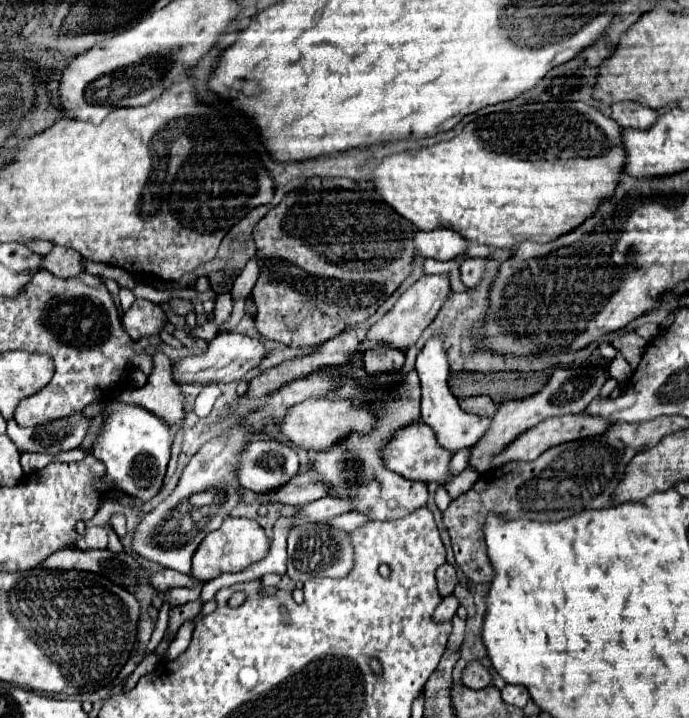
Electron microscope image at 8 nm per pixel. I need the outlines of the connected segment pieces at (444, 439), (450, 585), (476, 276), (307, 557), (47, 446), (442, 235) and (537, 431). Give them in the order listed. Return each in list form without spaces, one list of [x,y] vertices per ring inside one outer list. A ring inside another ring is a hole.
[[[431,338],[425,348],[421,350],[421,354],[417,356],[417,364],[415,370],[419,374],[421,380],[421,420],[435,432],[439,444],[445,450],[451,450],[453,454],[463,450],[463,448],[471,448],[477,444],[477,440],[485,434],[491,418],[485,416],[477,416],[477,414],[467,414],[459,408],[457,398],[451,394],[449,390],[449,364],[447,364],[447,354],[443,348],[443,338]]]
[[[447,562],[441,564],[441,566],[437,568],[435,578],[437,578],[439,594],[441,594],[443,598],[453,592],[453,588],[455,588],[455,584],[457,584],[457,572],[455,572],[455,568],[453,568],[451,564],[447,564]]]
[[[465,258],[461,264],[461,282],[467,288],[473,288],[475,284],[479,284],[483,272],[485,272],[485,262],[483,258]]]
[[[295,520],[293,528],[287,536],[287,576],[295,582],[305,582],[317,576],[329,578],[345,578],[355,566],[353,542],[347,532],[335,530],[329,520],[323,522],[309,522],[309,520]]]
[[[83,412],[67,418],[57,418],[35,428],[23,428],[15,420],[7,422],[7,436],[15,442],[19,452],[59,454],[79,448],[89,432],[89,420]]]
[[[431,230],[431,232],[415,232],[415,248],[425,256],[433,260],[455,260],[461,258],[469,242],[457,234],[455,230]]]
[[[567,414],[567,416],[547,418],[547,420],[539,422],[537,426],[533,426],[531,430],[523,432],[515,442],[511,442],[511,444],[507,446],[507,450],[505,450],[503,454],[495,456],[493,466],[503,466],[505,462],[511,462],[511,460],[535,460],[535,458],[539,458],[545,450],[549,450],[549,448],[553,448],[553,446],[557,446],[557,444],[605,434],[609,426],[613,426],[613,422],[609,422],[609,420],[601,418],[601,416],[589,416],[589,414]]]

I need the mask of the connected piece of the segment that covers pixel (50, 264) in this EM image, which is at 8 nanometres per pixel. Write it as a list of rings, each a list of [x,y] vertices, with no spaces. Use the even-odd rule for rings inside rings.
[[[55,246],[53,252],[43,258],[43,266],[45,266],[45,270],[49,270],[51,274],[55,274],[59,278],[73,278],[73,276],[85,272],[83,256],[77,250],[59,248],[59,246]]]

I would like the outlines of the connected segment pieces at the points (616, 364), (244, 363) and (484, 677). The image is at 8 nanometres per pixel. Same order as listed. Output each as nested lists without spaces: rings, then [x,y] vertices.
[[[619,354],[619,356],[611,362],[611,366],[609,366],[609,374],[611,374],[611,378],[615,378],[619,384],[625,384],[625,382],[631,378],[633,370],[631,370],[629,362]]]
[[[223,332],[217,334],[211,342],[205,354],[201,356],[189,356],[179,360],[173,366],[173,376],[181,382],[233,382],[233,380],[241,380],[245,378],[245,374],[253,368],[257,368],[261,364],[261,360],[269,356],[269,350],[263,346],[261,340],[245,336],[245,334],[237,334],[237,332]]]
[[[471,662],[463,672],[463,684],[471,690],[481,690],[491,686],[491,674],[481,662]]]

